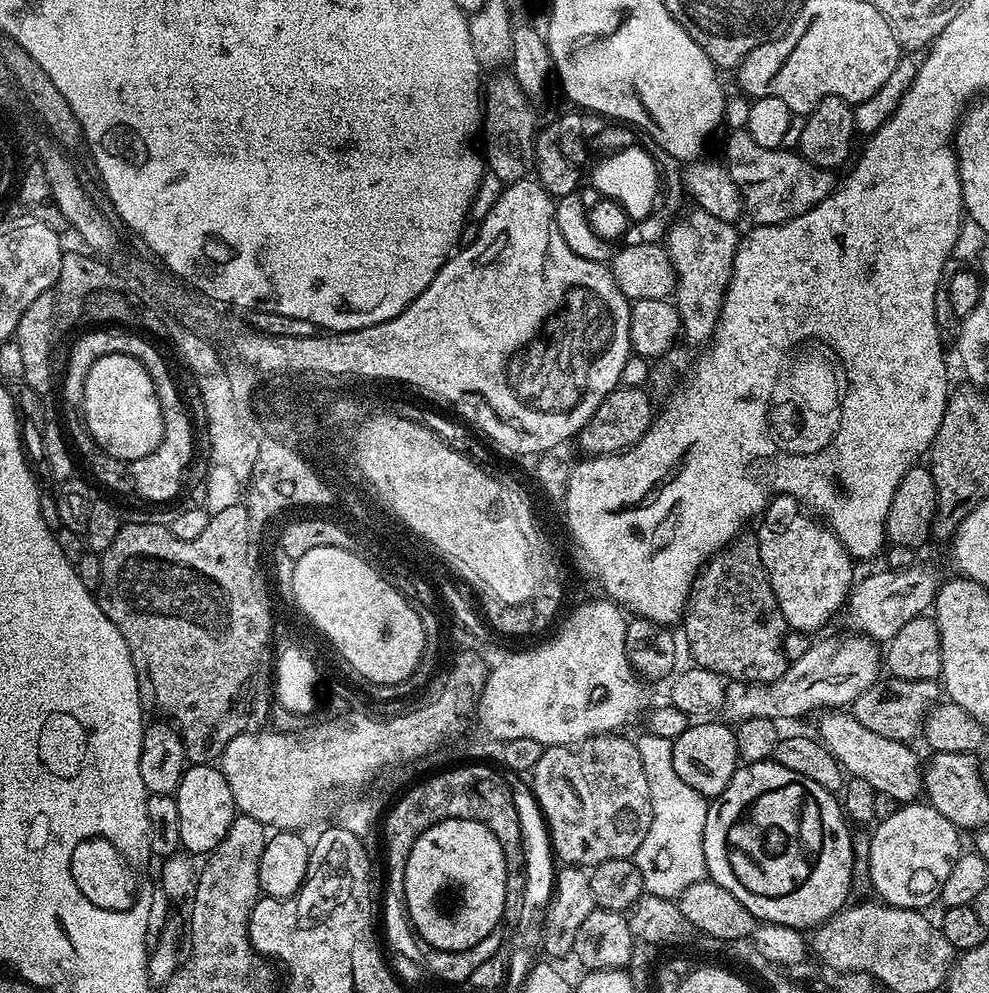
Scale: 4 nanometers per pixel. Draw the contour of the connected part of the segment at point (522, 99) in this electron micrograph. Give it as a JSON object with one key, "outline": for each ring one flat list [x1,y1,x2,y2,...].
{"outline":[[506,72,493,76,496,77,489,84,487,81,484,88,482,130,487,134,484,157,491,175,505,185,510,185,514,181,527,179,535,169,538,123,536,124,536,114,531,106,533,103,515,76]]}

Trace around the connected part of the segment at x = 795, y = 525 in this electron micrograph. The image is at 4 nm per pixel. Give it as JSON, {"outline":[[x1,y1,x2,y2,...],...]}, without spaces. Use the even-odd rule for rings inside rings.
{"outline":[[808,516,794,517,781,532,764,532,758,536,760,561,778,598,785,625,796,632,818,631,839,608,841,611,847,605,854,587,852,557,831,528]]}

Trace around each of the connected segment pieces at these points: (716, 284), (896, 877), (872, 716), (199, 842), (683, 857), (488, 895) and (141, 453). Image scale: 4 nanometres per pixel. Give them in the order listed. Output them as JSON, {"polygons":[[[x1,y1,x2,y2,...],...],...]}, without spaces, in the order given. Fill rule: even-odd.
{"polygons":[[[693,207,691,211,685,211,669,227,666,247,676,271,674,303,680,315,683,339,704,346,711,341,716,332,716,324,720,320,726,290,732,281,734,258,740,245,741,233,736,232,737,225,733,221,714,218,714,214,706,214,706,210,697,207]],[[908,802,875,825,868,845,868,879,871,891,894,908,928,910,940,899,942,886,962,854,961,833,927,802]],[[897,676,887,679,880,678,853,701,851,714,866,730,874,730,874,734,882,734,882,738,912,742,915,736,917,739,921,735,924,720,941,699,941,685,936,680,903,680]],[[194,764,184,769,184,776,174,793,178,806,178,818,182,822,182,838,180,843,183,851,188,854,213,852,226,838,226,830,234,822,238,814,234,794,230,794,230,786,220,773,219,767,210,764]],[[649,731,643,735,635,737,634,743,642,758,642,770,646,770,646,782,650,782,652,821,634,859,642,874,645,893,671,900,679,898,686,886,694,886,694,882,708,876,704,857,704,827,709,801,698,794,694,786,686,786,686,782,678,778,674,770,672,741]],[[473,820,438,822,414,842,405,870,409,918,429,946,460,952,501,927,506,902,506,862,498,838]],[[121,352,106,354,90,366,84,387,84,417,100,449,121,462,146,458,162,442,162,406,154,382,142,362]]]}

